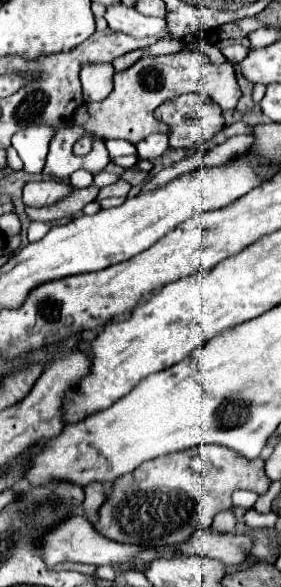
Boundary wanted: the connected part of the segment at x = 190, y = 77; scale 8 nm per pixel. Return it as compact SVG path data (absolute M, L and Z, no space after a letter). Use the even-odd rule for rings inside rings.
M186 52L170 56L144 56L124 72L114 74L114 90L102 102L88 102L78 110L78 124L98 134L100 138L122 138L138 144L142 138L154 132L168 132L168 126L154 118L154 108L168 98L176 98L186 92L198 92L210 96L222 110L232 110L240 98L234 66L224 62L214 66L206 54Z

